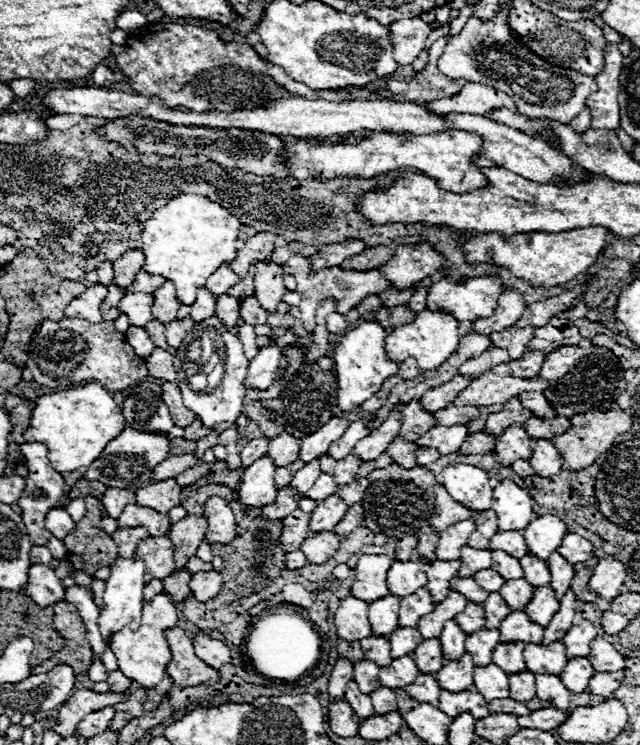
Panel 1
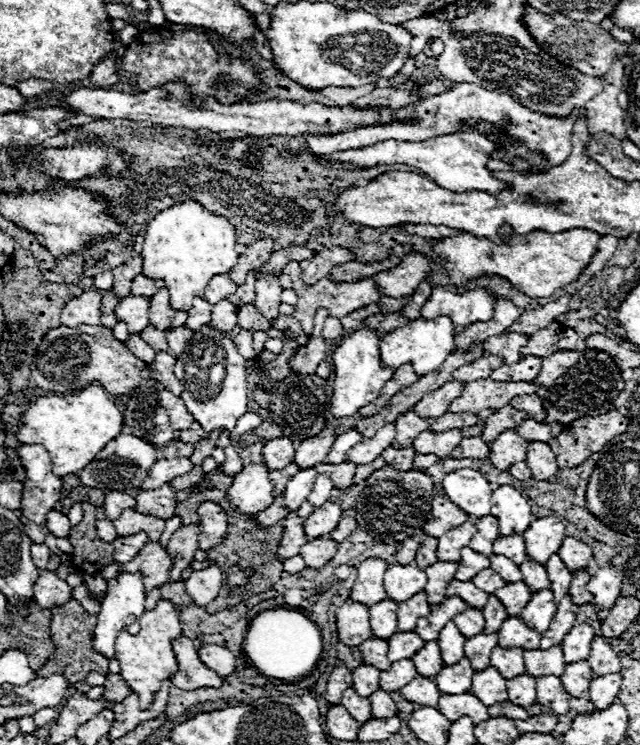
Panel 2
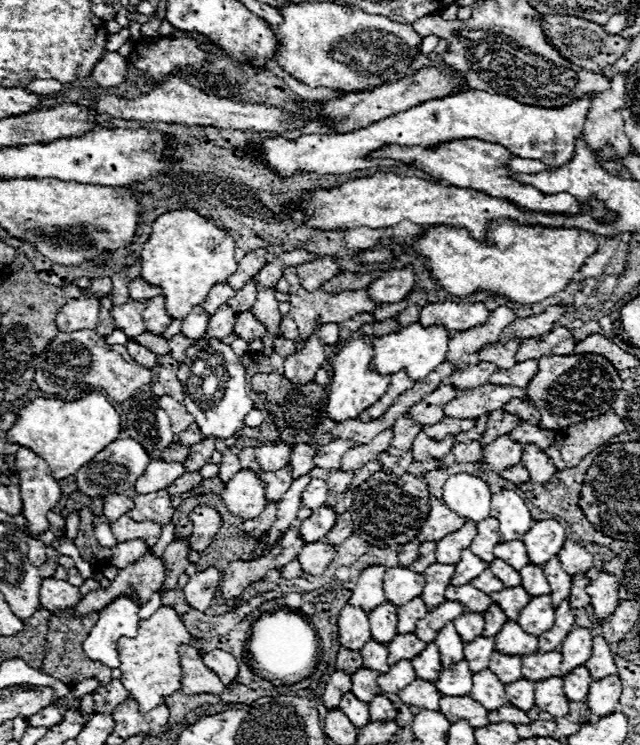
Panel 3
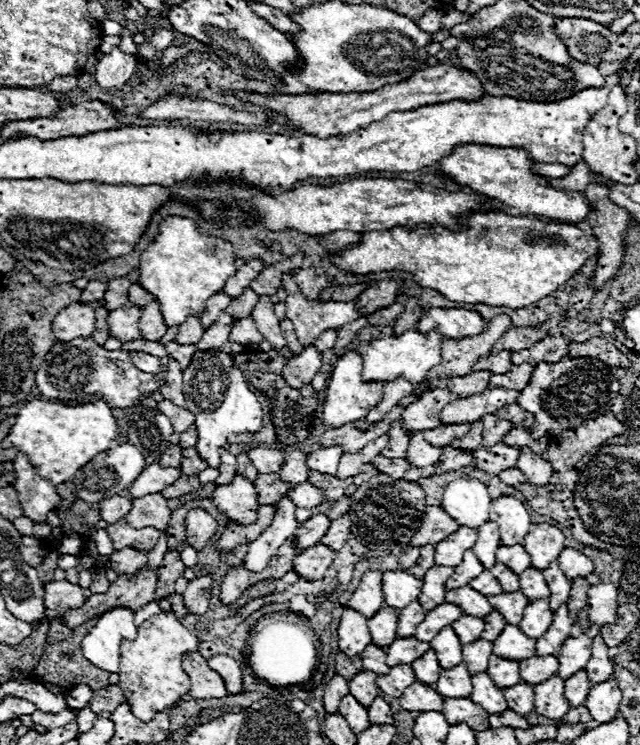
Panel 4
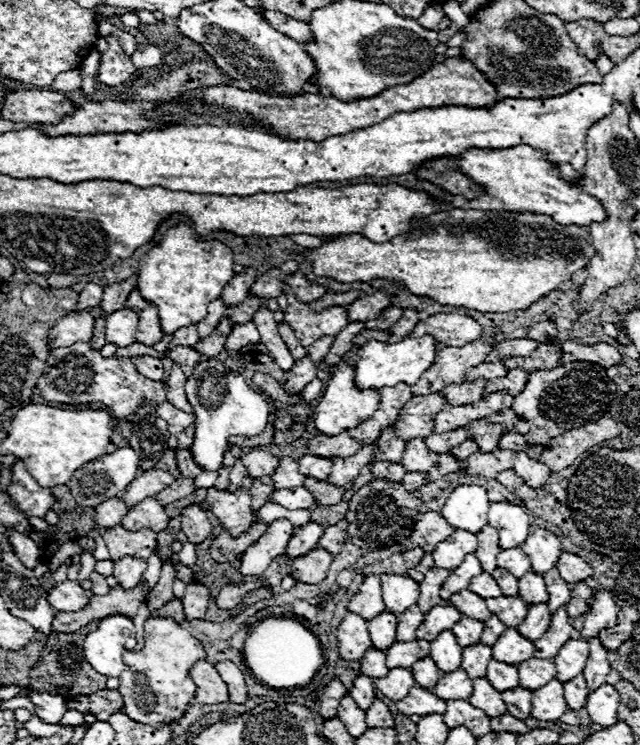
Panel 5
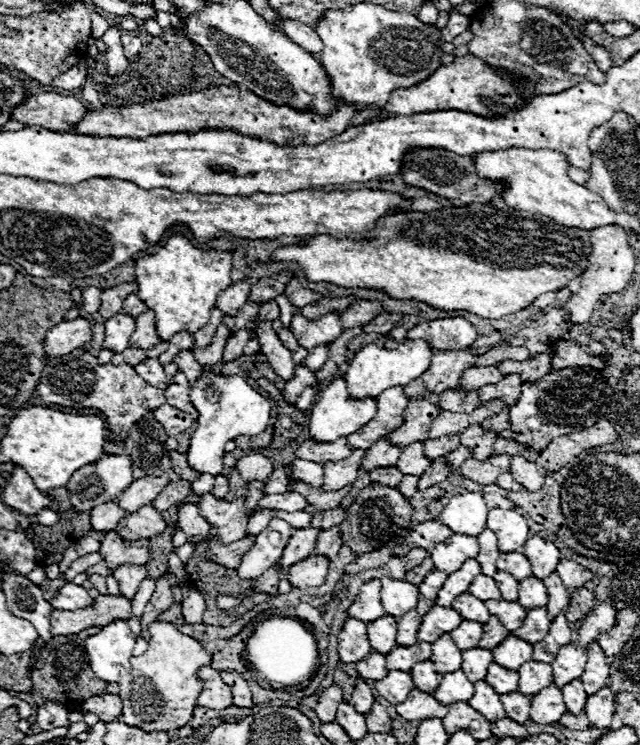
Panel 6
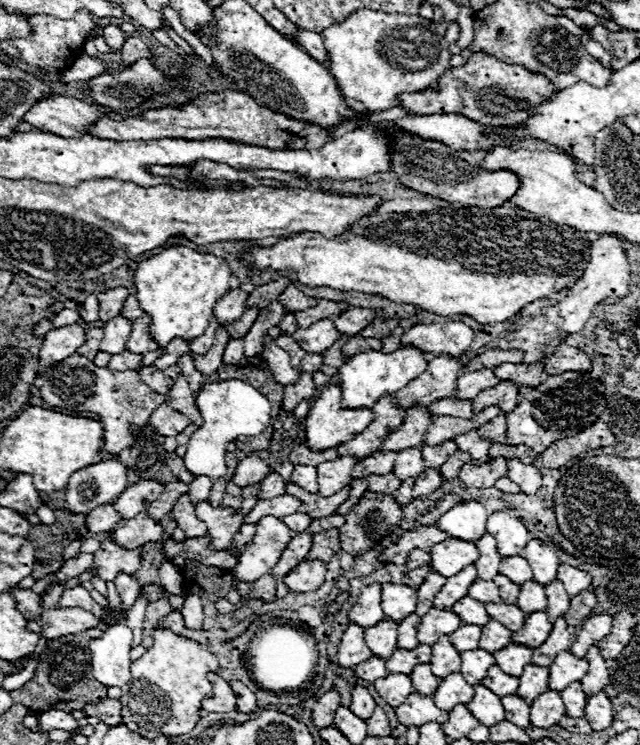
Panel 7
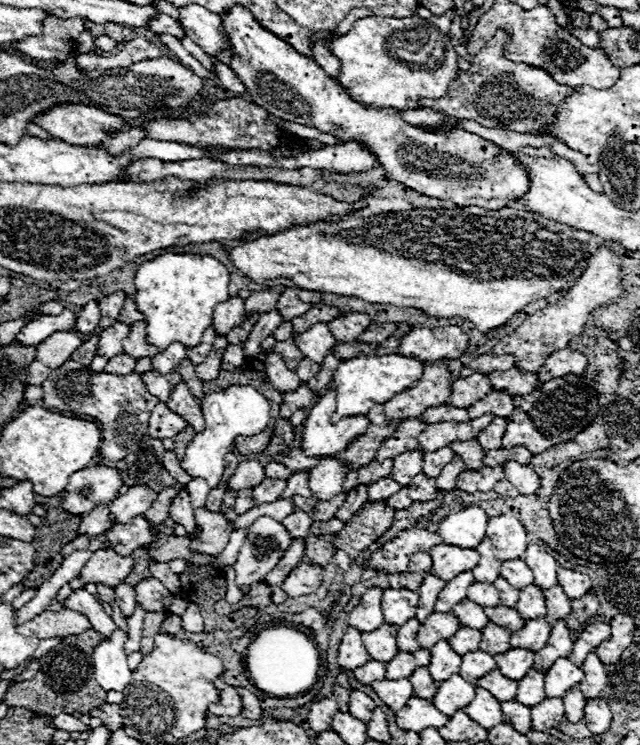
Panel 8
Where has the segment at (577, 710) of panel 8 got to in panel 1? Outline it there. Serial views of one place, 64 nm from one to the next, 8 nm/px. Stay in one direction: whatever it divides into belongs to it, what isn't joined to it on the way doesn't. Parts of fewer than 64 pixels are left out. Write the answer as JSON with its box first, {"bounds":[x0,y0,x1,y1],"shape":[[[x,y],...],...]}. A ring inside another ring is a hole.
{"bounds":[560,656,594,694],"shape":[[[582,656],[570,658],[568,664],[564,666],[564,670],[560,672],[560,680],[574,694],[584,692],[588,688],[588,682],[590,682],[592,676],[594,676],[592,664],[590,664],[588,658],[582,658]]]}

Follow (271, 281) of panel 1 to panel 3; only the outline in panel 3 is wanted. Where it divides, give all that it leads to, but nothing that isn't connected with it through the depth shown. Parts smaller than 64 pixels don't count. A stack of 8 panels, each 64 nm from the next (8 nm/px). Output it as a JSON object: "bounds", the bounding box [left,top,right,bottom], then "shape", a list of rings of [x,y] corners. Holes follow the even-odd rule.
{"bounds":[252,288,280,334],"shape":[[[258,288],[258,298],[252,306],[252,312],[256,312],[256,316],[260,316],[260,322],[264,322],[264,326],[268,328],[270,334],[278,334],[280,332],[280,310],[278,310],[278,300],[274,298],[276,288]]]}

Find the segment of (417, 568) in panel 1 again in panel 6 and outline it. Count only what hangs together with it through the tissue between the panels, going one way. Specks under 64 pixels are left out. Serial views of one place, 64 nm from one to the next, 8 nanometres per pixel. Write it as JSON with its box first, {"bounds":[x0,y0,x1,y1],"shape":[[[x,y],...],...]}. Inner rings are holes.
{"bounds":[382,578,418,616],"shape":[[[384,578],[382,580],[382,604],[386,614],[390,616],[404,616],[408,610],[416,608],[418,604],[418,586],[406,580]]]}

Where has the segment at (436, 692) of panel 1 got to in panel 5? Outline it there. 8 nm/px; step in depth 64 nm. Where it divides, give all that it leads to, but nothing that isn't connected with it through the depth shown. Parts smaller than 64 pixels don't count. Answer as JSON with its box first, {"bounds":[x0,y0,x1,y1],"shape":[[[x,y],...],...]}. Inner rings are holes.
{"bounds":[396,686,446,716],"shape":[[[412,686],[408,696],[400,702],[396,702],[398,710],[406,716],[412,716],[412,714],[418,714],[418,716],[426,716],[426,714],[432,714],[432,712],[438,712],[438,714],[444,714],[444,708],[446,708],[446,702],[440,700],[436,694],[432,694],[428,688],[420,688],[420,686]]]}

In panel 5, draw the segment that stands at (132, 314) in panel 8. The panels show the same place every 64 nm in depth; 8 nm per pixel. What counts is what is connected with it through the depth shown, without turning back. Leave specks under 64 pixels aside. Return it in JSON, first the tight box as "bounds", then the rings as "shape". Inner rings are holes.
{"bounds":[126,288,150,310],"shape":[[[134,288],[134,290],[130,292],[128,300],[126,300],[126,308],[136,308],[136,310],[142,310],[144,306],[150,306],[150,302],[142,298],[142,294],[140,294],[140,290],[138,290],[138,288]]]}

